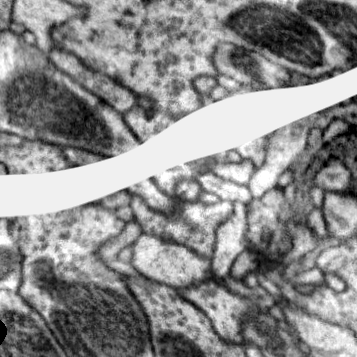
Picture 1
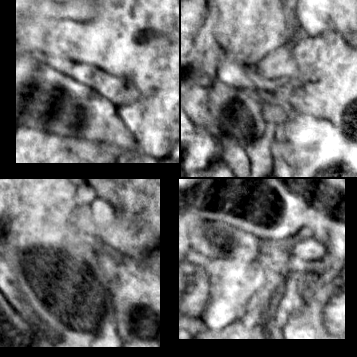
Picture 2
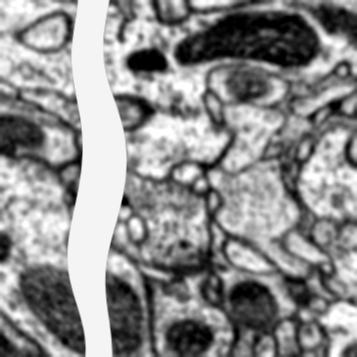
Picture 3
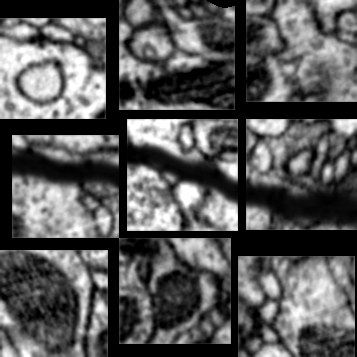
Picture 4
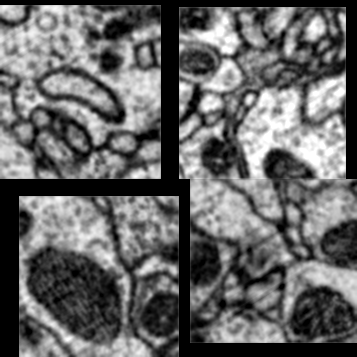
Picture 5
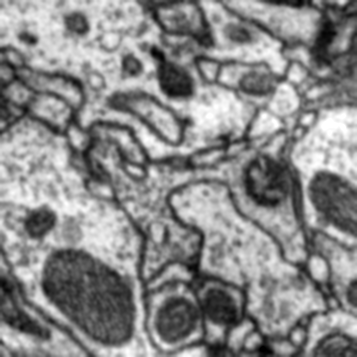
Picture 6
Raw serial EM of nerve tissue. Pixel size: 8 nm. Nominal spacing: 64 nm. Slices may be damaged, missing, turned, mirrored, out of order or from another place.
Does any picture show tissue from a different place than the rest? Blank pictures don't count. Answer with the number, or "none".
none

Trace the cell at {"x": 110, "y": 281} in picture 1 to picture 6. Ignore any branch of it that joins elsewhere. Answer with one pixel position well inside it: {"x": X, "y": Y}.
{"x": 77, "y": 258}

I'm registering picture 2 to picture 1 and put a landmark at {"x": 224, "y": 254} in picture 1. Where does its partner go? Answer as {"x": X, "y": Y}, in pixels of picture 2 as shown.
{"x": 199, "y": 51}

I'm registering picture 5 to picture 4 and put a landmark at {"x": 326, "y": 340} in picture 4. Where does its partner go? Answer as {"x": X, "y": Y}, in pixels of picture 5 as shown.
{"x": 349, "y": 239}

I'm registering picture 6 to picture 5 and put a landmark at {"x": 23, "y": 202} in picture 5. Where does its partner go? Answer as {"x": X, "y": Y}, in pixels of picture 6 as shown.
{"x": 42, "y": 203}

